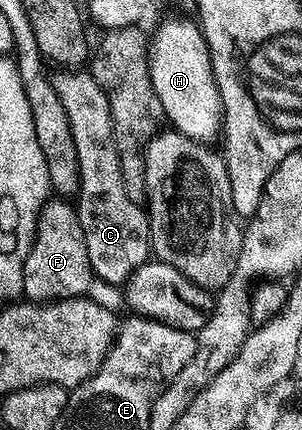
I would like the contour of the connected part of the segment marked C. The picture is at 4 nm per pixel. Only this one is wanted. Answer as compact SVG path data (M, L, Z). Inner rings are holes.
M67 67L57 72L61 73L52 72L49 78L69 117L69 128L77 149L80 167L77 208L81 231L85 235L85 251L89 251L91 272L105 284L119 287L152 256L151 224L146 208L133 203L133 199L129 199L129 191L125 191L107 92L89 71L82 68Z

